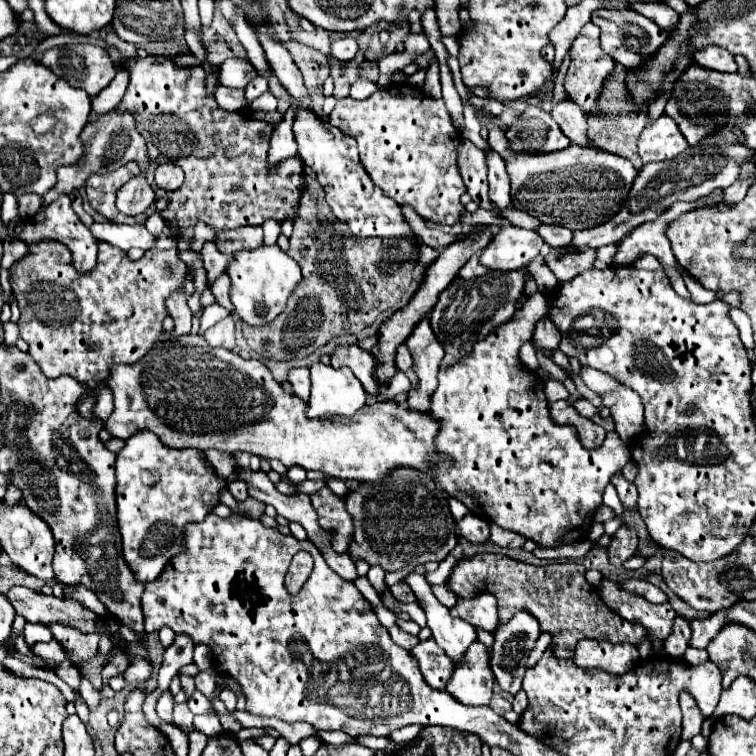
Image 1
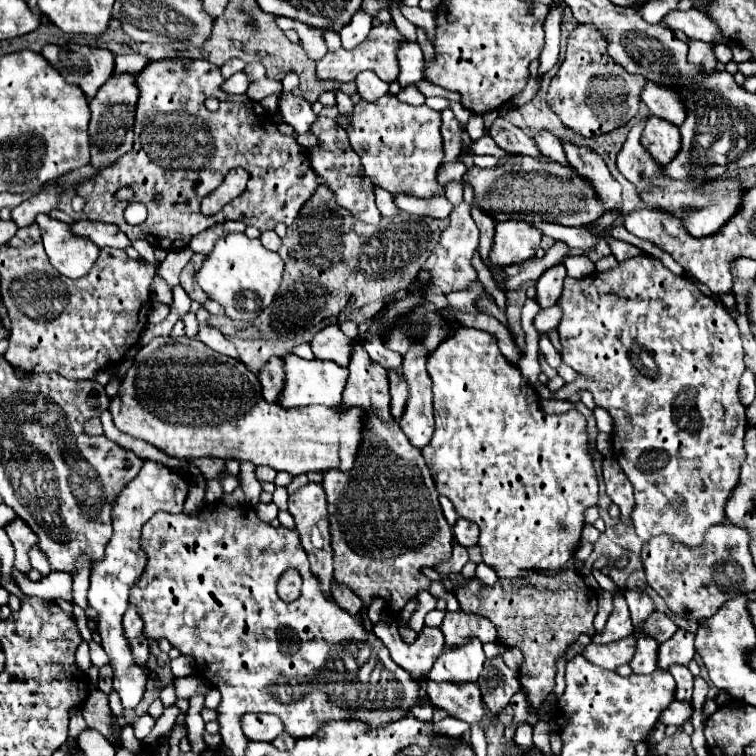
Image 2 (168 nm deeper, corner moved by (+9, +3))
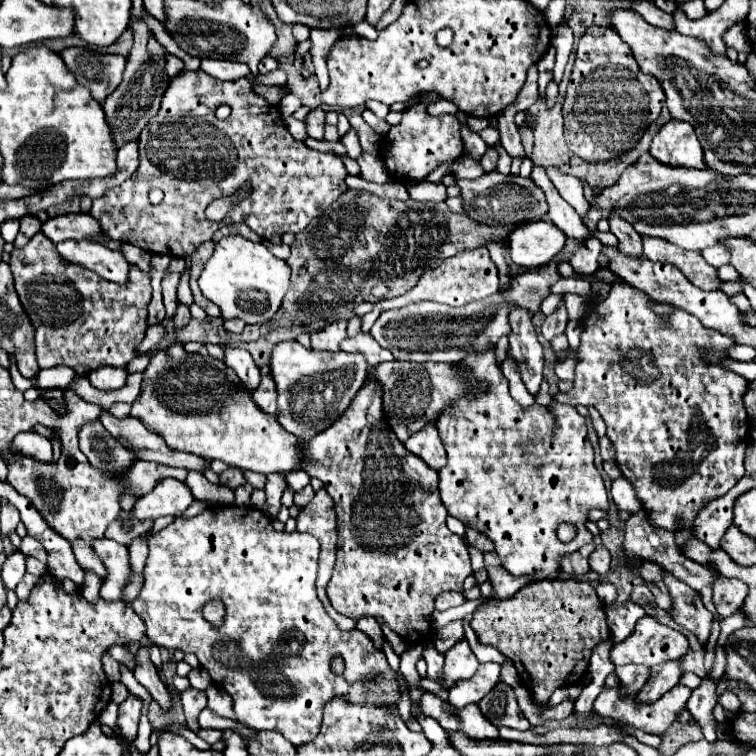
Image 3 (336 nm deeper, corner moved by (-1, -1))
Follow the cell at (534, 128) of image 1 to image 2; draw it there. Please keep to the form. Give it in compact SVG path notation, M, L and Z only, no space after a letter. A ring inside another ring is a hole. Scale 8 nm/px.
M539 130L535 136L533 136L537 148L541 150L543 156L547 156L549 160L555 160L555 162L567 162L565 158L565 152L561 150L561 142L555 134L551 134L549 130Z

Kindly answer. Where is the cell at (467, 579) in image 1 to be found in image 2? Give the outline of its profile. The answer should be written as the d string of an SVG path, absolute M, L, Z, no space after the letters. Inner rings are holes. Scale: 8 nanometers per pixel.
M565 568L557 574L527 570L521 578L499 578L493 586L479 582L479 578L469 578L455 588L455 598L463 612L489 618L497 628L499 642L523 650L525 660L519 668L519 684L535 714L553 692L555 660L561 656L561 650L581 634L595 634L593 618L597 614L597 594L585 586L585 580L577 570Z

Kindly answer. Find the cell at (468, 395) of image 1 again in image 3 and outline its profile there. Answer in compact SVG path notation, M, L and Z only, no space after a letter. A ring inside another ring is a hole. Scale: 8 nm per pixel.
M487 350L487 354L469 354L459 362L459 366L467 366L475 378L487 380L489 390L475 398L459 398L459 402L455 402L451 410L445 410L437 420L439 438L449 460L447 466L439 470L441 500L453 518L493 540L495 552L499 554L505 570L511 570L515 576L535 572L537 580L557 578L561 574L559 562L563 560L563 554L573 554L593 540L593 534L585 528L587 512L591 508L609 508L607 490L593 464L593 446L587 438L585 418L571 404L553 402L551 408L537 404L523 408L517 404L509 394L505 376L497 368L495 350ZM563 522L573 524L577 530L575 538L567 544L561 544L557 538L557 526Z

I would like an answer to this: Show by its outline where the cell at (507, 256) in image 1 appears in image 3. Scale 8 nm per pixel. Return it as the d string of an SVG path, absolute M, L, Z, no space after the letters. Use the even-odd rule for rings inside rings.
M529 222L509 236L511 260L523 268L547 264L565 246L565 234L553 222Z

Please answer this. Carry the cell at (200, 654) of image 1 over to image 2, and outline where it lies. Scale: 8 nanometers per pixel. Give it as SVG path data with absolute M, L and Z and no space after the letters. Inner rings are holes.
M179 656L175 660L171 660L171 670L173 670L173 676L175 678L181 678L181 676L191 676L193 674L193 664L195 660L191 656Z

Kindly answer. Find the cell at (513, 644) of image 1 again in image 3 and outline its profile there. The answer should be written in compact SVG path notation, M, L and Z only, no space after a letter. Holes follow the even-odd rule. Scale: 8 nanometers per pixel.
M499 682L483 702L479 702L479 710L483 716L497 728L507 726L515 730L529 730L531 724L523 716L523 712L517 706L517 698L513 694L513 688L507 686L505 682Z

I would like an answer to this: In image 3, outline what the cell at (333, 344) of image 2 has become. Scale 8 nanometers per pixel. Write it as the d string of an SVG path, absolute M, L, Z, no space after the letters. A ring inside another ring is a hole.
M335 320L335 322L329 322L323 330L317 330L319 334L323 334L323 348L321 350L327 350L327 352L337 352L339 350L339 344L343 338L347 338L347 320Z

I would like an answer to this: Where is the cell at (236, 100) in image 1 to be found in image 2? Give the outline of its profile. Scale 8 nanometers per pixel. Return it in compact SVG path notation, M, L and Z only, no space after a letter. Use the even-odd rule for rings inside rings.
M237 72L231 80L225 80L221 84L221 90L227 94L245 94L249 86L249 78L243 72Z

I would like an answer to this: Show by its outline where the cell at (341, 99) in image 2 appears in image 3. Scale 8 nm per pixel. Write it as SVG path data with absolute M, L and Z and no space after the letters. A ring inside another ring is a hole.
M351 130L349 134L345 134L343 138L341 138L341 142L345 144L345 148L347 148L347 152L349 152L349 156L351 158L359 158L359 154L361 154L361 146L359 146L359 140L357 140L357 134Z

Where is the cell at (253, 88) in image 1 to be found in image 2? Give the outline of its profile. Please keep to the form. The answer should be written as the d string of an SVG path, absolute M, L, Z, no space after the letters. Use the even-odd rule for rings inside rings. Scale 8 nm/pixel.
M259 62L247 64L243 72L247 74L247 78L249 78L251 82L253 82L253 80L259 80L259 78L265 78L265 68L263 68L263 64L259 64Z

